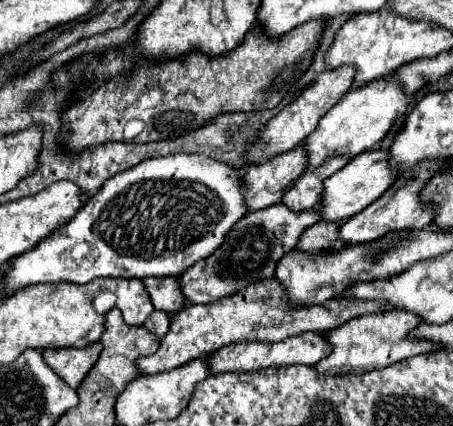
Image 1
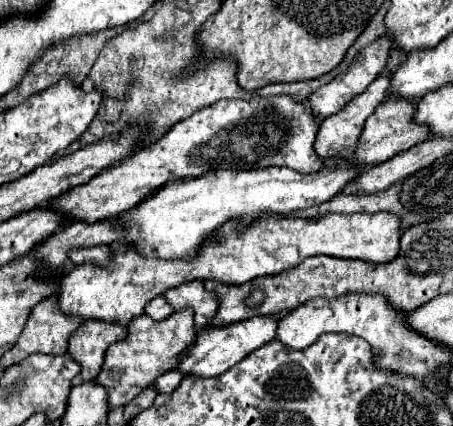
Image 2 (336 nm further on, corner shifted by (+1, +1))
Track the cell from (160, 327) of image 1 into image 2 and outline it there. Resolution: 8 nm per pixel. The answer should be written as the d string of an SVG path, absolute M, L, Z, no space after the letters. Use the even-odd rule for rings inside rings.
M155 296L155 300L151 300L147 304L145 314L151 316L153 320L163 320L163 318L169 318L173 314L173 308L167 304L167 300L163 300L163 296Z

